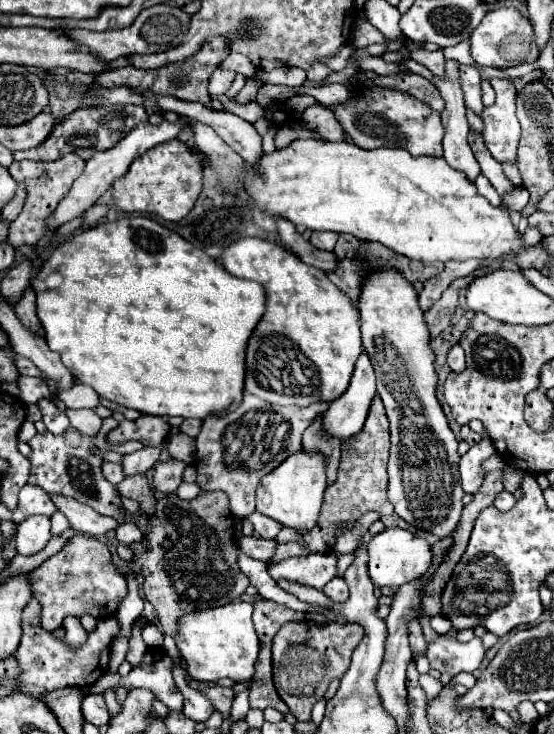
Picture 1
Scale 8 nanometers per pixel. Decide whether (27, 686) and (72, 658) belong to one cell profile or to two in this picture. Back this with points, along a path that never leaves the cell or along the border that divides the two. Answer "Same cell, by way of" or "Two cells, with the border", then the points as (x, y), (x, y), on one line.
Same cell, by way of (27, 683)

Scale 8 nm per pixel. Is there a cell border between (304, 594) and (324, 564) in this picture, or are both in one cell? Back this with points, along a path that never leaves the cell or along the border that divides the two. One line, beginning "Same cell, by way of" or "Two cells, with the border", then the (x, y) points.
Two cells, with the border (277, 582), (285, 580), (286, 583), (300, 584), (308, 586), (309, 588), (316, 588), (322, 590)

